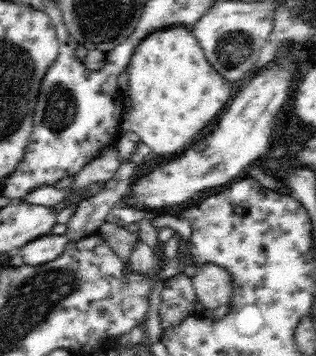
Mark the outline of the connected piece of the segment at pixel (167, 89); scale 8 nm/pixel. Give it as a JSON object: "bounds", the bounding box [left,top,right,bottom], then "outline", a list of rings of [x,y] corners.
{"bounds":[121,26,234,159],"outline":[[[184,26],[164,28],[145,37],[134,50],[127,67],[129,91],[126,94],[127,108],[121,119],[121,131],[133,131],[140,136],[141,142],[150,148],[151,153],[162,155],[165,159],[181,156],[188,148],[194,147],[212,127],[234,95],[234,83],[211,66],[198,46],[191,29]]]}

